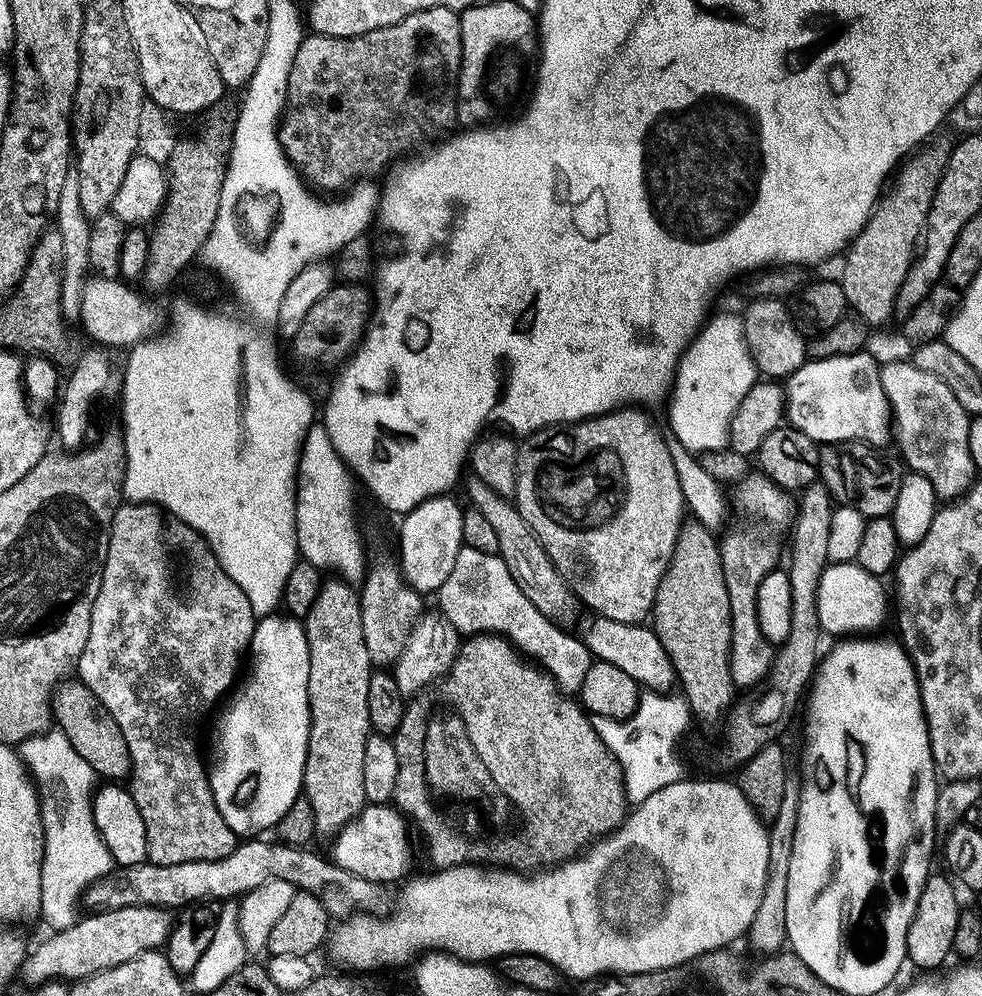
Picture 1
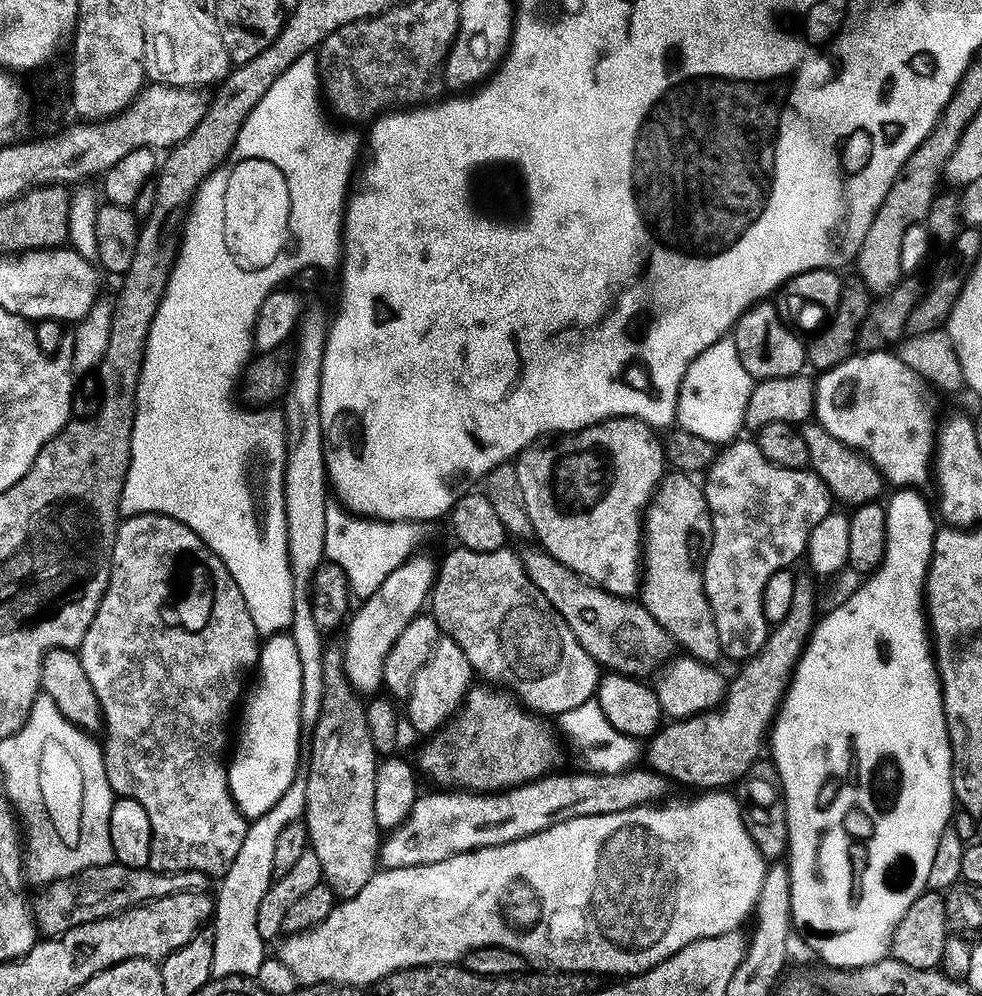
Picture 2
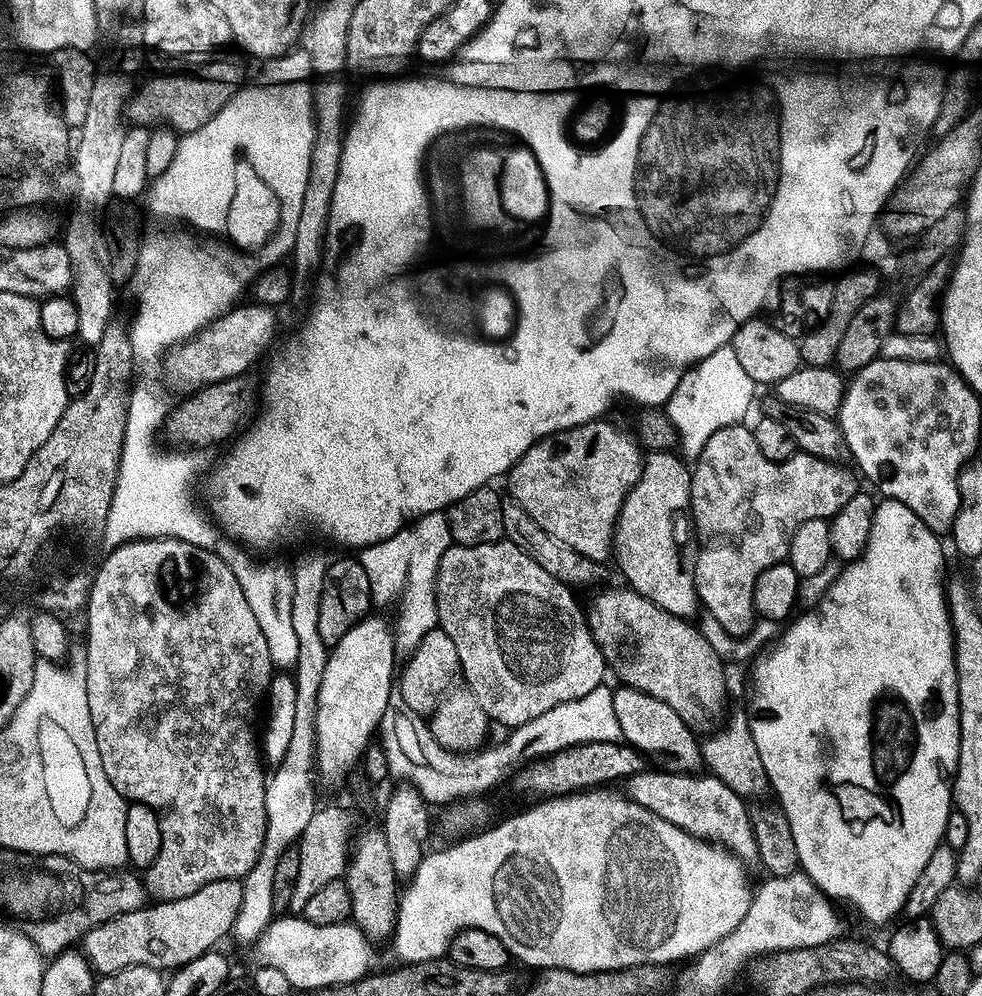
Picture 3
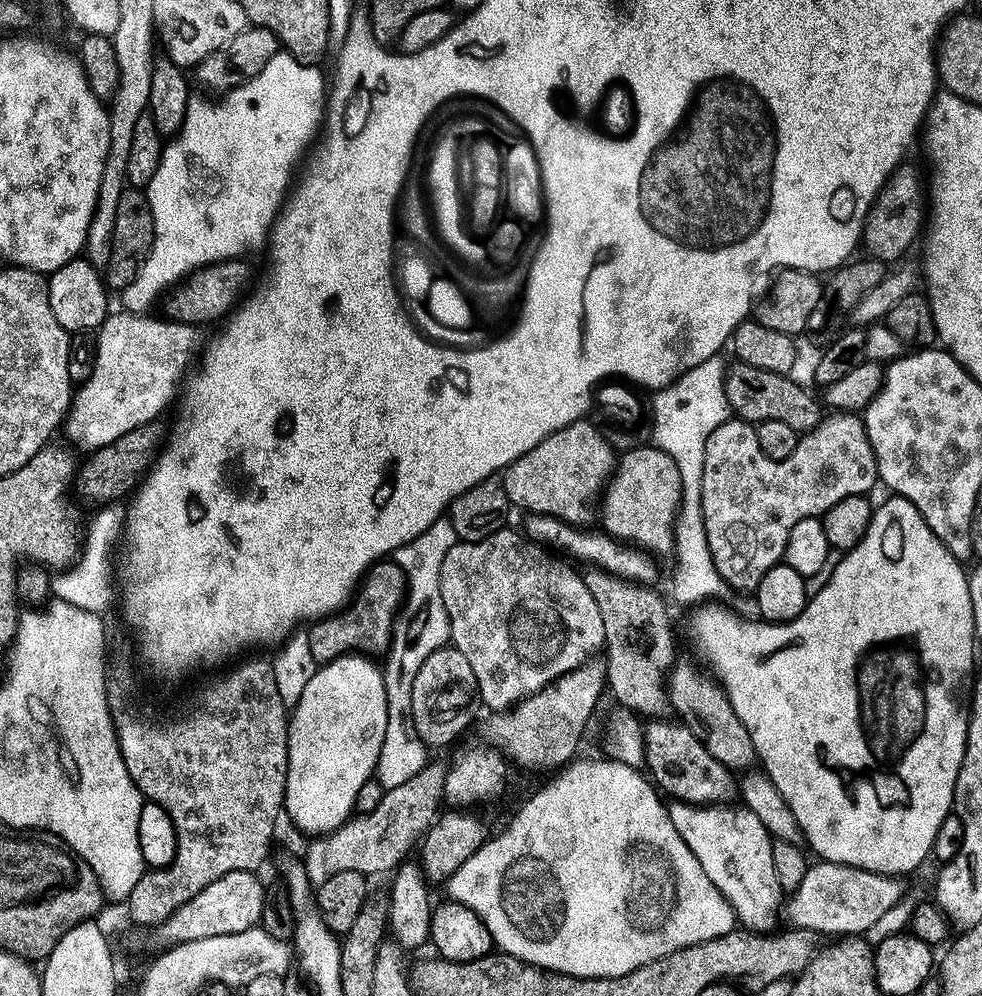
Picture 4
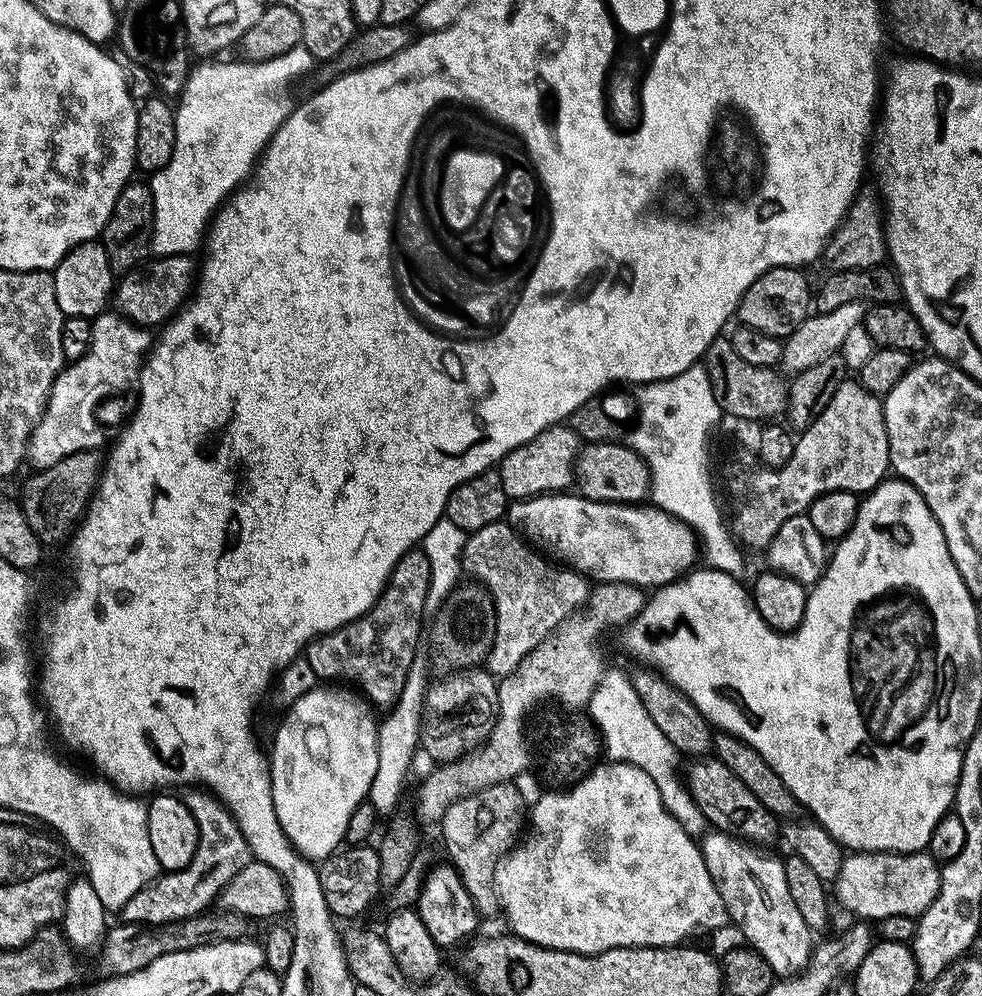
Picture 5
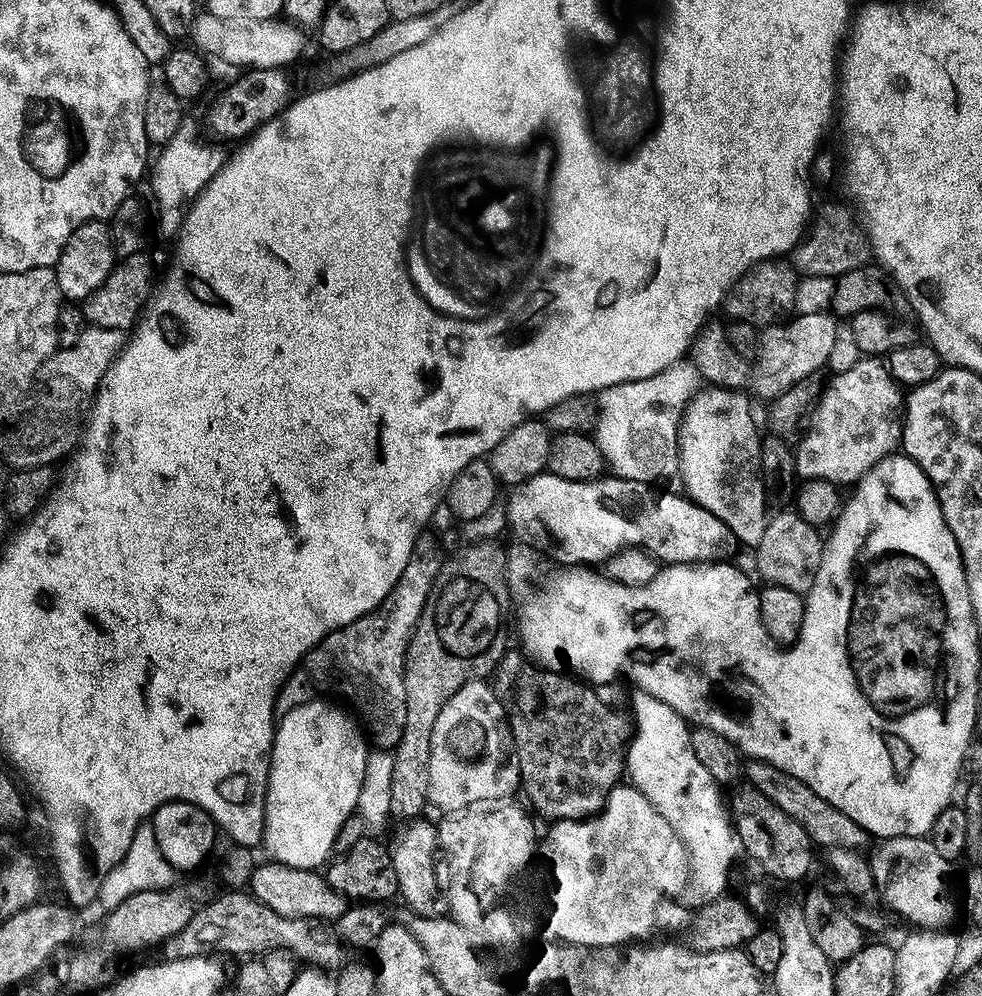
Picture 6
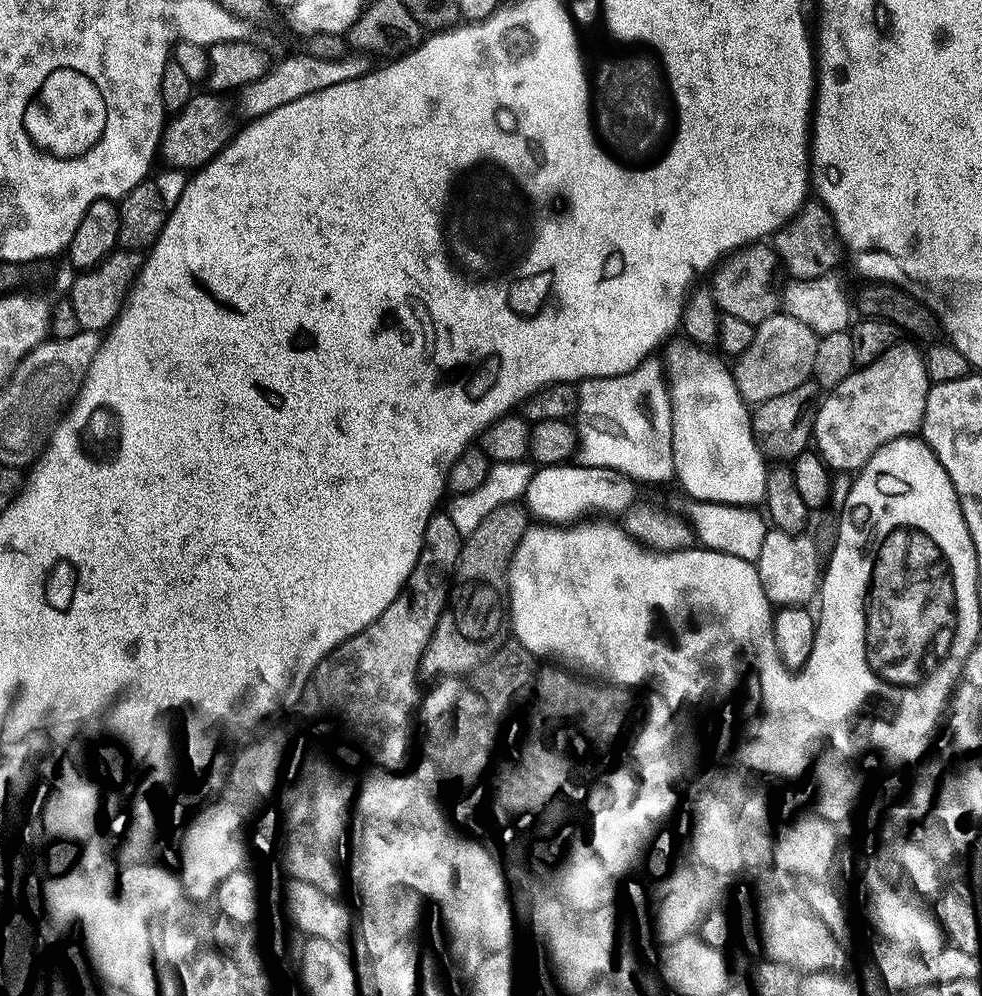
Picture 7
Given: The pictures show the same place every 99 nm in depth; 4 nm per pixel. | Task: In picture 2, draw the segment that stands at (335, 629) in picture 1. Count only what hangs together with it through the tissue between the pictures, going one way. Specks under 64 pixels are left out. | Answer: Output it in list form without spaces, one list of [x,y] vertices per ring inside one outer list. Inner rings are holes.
[[[325,647],[324,650],[324,693],[322,710],[318,722],[310,730],[312,749],[307,749],[308,776],[303,777],[306,786],[306,806],[302,817],[308,827],[310,851],[320,863],[320,874],[323,883],[331,888],[332,893],[340,900],[349,900],[378,871],[378,857],[382,843],[382,830],[374,818],[374,778],[378,757],[374,742],[370,742],[370,730],[366,730],[365,701],[361,699],[344,673],[344,657],[339,647]]]

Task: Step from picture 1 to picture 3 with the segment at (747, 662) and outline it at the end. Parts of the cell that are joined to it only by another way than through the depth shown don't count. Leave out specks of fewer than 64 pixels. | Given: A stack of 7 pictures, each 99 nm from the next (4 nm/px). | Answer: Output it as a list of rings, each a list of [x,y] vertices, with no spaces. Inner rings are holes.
[[[744,422],[716,430],[710,434],[710,438],[706,438],[706,446],[702,446],[691,469],[690,520],[692,516],[703,547],[695,566],[692,566],[692,573],[703,611],[705,608],[712,615],[709,617],[720,624],[726,634],[747,637],[745,635],[752,628],[752,619],[758,616],[754,598],[758,578],[770,566],[787,561],[788,544],[798,526],[811,520],[828,520],[835,516],[839,508],[846,506],[846,502],[850,502],[850,498],[858,491],[857,477],[852,477],[844,466],[843,463],[824,460],[802,451],[797,451],[795,456],[783,460],[781,464],[770,462],[770,458],[758,450],[751,427]]]

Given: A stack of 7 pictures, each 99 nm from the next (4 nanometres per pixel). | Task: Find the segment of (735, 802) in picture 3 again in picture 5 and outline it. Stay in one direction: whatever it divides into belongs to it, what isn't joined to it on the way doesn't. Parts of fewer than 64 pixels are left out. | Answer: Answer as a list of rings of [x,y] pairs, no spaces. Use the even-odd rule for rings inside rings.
[[[719,830],[709,831],[702,840],[706,870],[728,911],[728,919],[749,936],[751,947],[771,965],[777,977],[796,974],[813,953],[814,933],[802,922],[790,890],[786,890],[786,870],[779,859],[763,856],[759,847]]]

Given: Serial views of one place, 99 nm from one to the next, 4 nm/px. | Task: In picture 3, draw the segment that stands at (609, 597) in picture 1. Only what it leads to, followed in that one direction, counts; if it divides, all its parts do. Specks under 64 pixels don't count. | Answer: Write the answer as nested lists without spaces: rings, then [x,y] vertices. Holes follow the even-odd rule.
[[[604,418],[592,420],[589,424],[579,424],[552,436],[543,436],[506,473],[508,492],[512,495],[509,497],[524,507],[533,524],[578,554],[599,562],[604,562],[607,556],[609,559],[613,555],[620,507],[630,489],[640,480],[646,459],[637,437],[631,431],[623,432],[606,421]]]

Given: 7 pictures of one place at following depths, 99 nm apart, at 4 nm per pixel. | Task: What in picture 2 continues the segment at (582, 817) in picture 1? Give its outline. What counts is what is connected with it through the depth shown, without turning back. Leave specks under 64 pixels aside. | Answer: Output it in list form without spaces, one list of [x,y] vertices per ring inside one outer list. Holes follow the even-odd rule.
[[[479,686],[469,688],[468,695],[464,697],[463,705],[456,715],[435,735],[425,739],[428,741],[421,746],[418,768],[423,775],[425,772],[436,783],[433,785],[455,786],[457,789],[470,792],[498,792],[505,788],[527,784],[529,780],[539,780],[557,767],[555,765],[557,733],[554,728],[552,733],[552,728],[548,725],[551,723],[527,710],[512,692],[497,690],[492,686],[484,687],[488,688]]]

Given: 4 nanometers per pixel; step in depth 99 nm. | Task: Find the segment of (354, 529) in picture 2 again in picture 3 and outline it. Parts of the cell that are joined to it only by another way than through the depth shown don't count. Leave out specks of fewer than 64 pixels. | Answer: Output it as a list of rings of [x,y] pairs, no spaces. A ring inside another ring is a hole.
[[[443,511],[429,512],[412,525],[406,526],[382,543],[367,545],[359,551],[358,559],[363,566],[365,581],[369,587],[371,603],[376,607],[393,600],[396,588],[407,576],[412,590],[393,629],[394,656],[398,662],[412,657],[422,638],[439,627],[436,600],[436,576],[439,563],[446,550],[453,545],[448,517]]]

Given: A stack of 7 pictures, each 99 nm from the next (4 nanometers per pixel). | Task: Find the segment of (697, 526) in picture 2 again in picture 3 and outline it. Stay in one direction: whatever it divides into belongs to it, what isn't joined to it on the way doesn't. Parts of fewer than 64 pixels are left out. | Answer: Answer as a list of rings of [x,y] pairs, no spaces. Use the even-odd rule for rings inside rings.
[[[669,450],[667,452],[648,452],[645,462],[644,469],[640,475],[640,480],[634,485],[632,489],[628,492],[627,498],[624,500],[623,506],[620,507],[620,518],[616,524],[616,531],[614,533],[614,561],[620,567],[620,572],[625,576],[627,587],[634,589],[638,594],[642,594],[646,598],[650,598],[650,602],[654,602],[662,610],[666,610],[670,614],[675,616],[683,616],[685,618],[692,618],[692,615],[695,614],[696,608],[698,612],[698,597],[696,595],[695,582],[693,580],[693,573],[689,571],[686,567],[684,569],[684,560],[680,557],[680,536],[676,533],[676,523],[680,519],[685,519],[686,513],[690,508],[690,494],[692,493],[692,474],[689,468],[689,465],[684,465],[685,461],[681,459],[679,455],[676,457],[677,453],[675,451]]]

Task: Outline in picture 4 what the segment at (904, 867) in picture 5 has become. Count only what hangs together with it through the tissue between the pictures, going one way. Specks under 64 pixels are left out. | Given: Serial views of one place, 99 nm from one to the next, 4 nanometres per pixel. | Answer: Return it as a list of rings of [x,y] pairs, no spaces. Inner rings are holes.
[[[813,863],[799,886],[787,897],[786,912],[788,908],[788,920],[792,923],[789,925],[793,929],[808,928],[817,934],[862,934],[905,895],[906,888],[900,883],[897,877],[852,868],[848,864]]]

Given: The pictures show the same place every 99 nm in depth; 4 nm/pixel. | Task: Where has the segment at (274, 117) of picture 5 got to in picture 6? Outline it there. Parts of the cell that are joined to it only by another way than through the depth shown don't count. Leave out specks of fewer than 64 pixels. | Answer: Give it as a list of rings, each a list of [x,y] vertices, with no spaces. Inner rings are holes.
[[[182,130],[174,134],[172,141],[163,145],[157,151],[160,153],[157,156],[155,153],[151,161],[150,180],[152,176],[153,196],[151,199],[154,201],[154,216],[159,223],[161,220],[169,228],[169,233],[175,234],[180,231],[180,224],[184,221],[184,213],[188,211],[189,204],[208,185],[210,178],[218,174],[226,159],[226,152],[220,149],[223,147],[219,143],[204,140],[191,136],[188,130]]]

